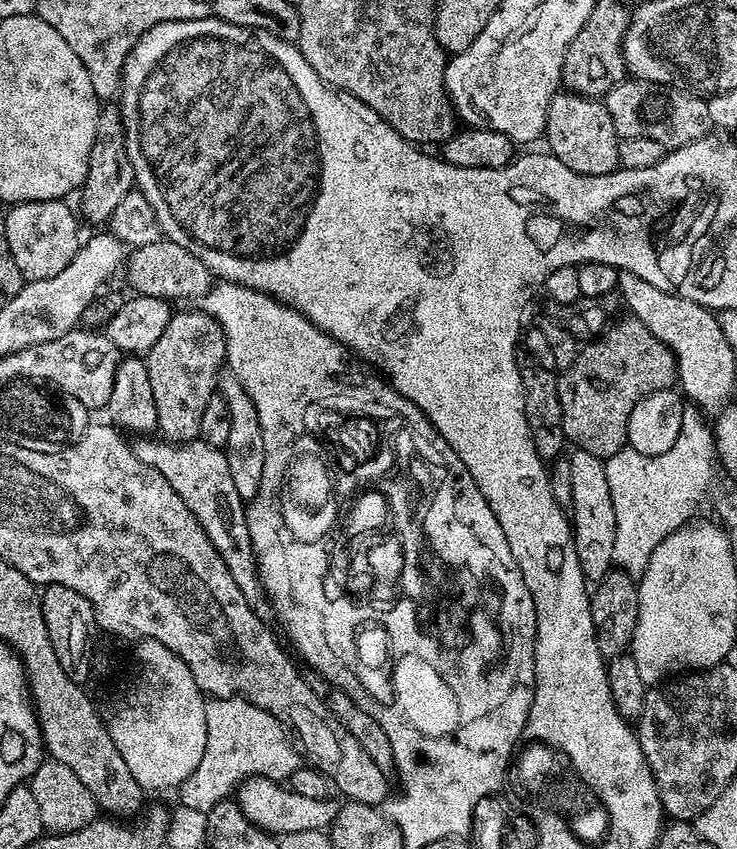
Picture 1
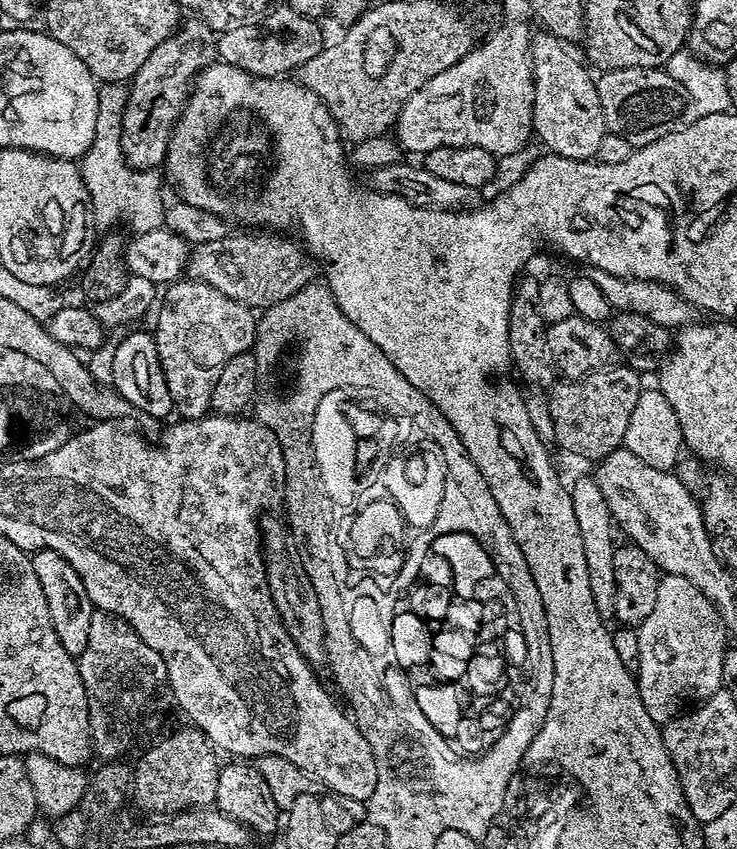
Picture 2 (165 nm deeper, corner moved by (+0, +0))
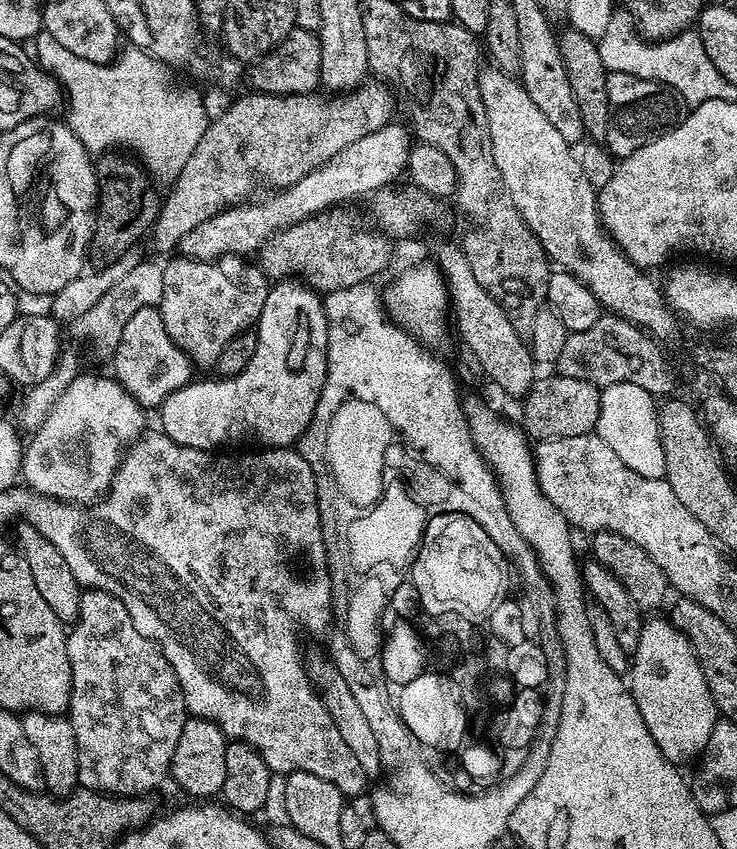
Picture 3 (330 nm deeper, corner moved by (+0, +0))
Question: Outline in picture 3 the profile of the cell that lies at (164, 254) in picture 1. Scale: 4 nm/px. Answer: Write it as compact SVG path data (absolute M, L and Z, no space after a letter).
M330 208L276 232L258 249L258 267L269 281L300 277L321 294L375 281L375 276L392 260L393 241L375 227L367 228L354 213L344 211L348 210Z

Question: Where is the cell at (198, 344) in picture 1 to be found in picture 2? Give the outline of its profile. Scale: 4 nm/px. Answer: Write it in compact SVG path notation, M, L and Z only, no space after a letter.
M187 278L163 289L159 308L154 335L172 407L177 417L201 420L209 415L210 394L214 394L222 366L234 354L249 351L255 345L257 313L234 302L234 298L226 298L226 294L218 294L218 290Z

